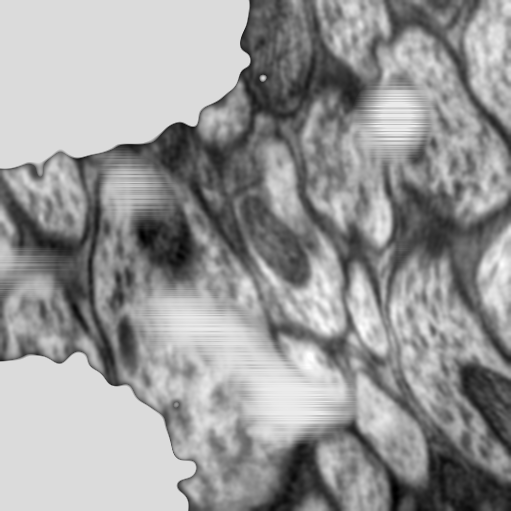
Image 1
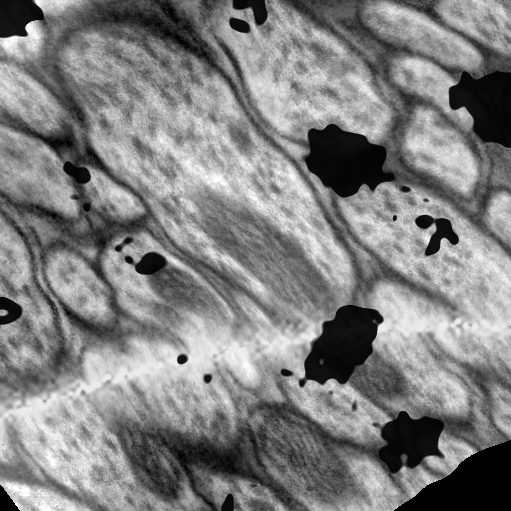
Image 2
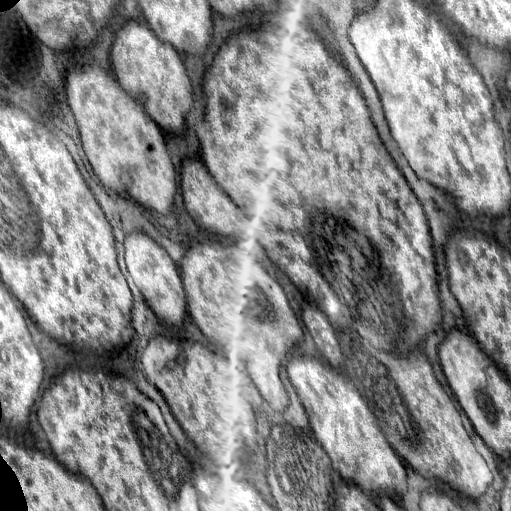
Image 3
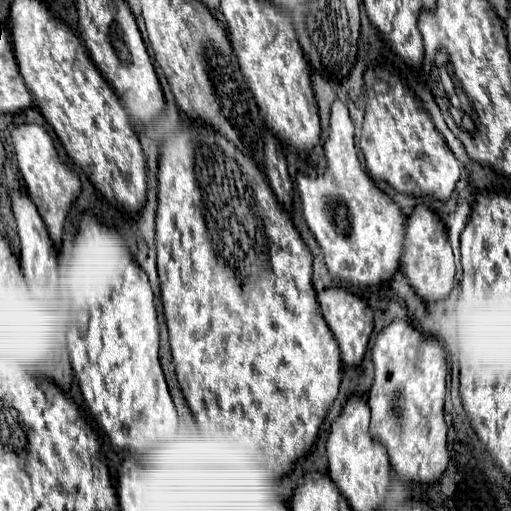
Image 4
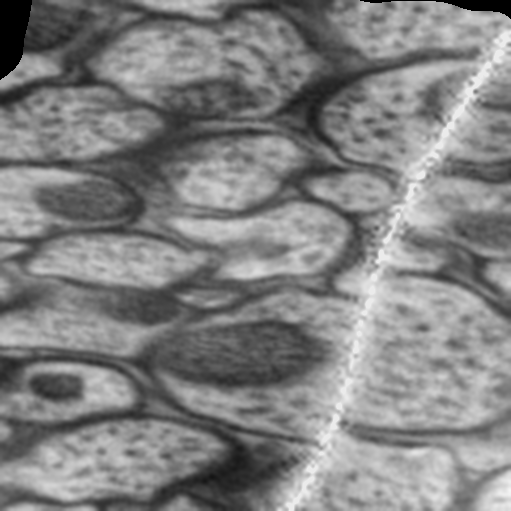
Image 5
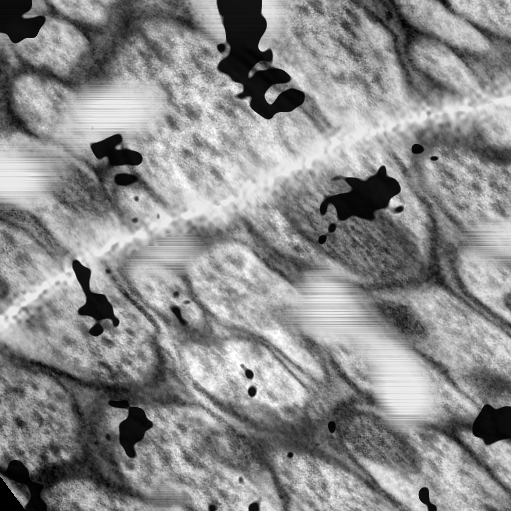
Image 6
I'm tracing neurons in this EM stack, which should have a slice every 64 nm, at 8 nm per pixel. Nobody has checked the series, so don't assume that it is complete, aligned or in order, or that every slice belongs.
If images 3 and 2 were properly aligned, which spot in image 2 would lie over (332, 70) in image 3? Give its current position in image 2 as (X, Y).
(194, 59)

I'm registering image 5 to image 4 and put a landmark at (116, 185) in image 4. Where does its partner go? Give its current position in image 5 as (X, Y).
(192, 456)

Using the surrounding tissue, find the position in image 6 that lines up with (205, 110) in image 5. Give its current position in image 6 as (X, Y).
(238, 443)

